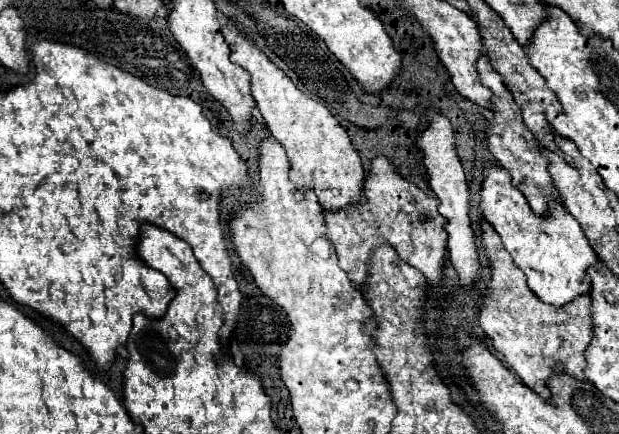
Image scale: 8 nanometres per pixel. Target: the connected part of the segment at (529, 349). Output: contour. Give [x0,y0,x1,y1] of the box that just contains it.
[480,221,592,397]

